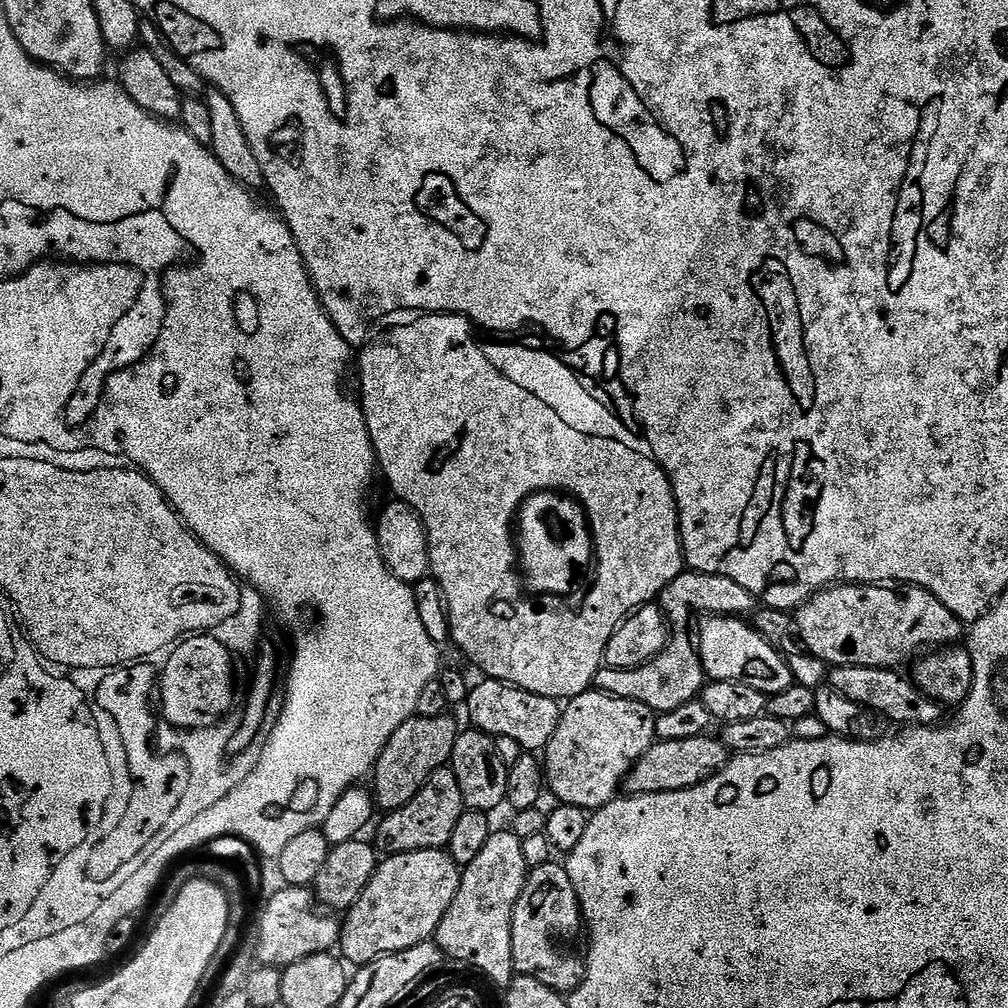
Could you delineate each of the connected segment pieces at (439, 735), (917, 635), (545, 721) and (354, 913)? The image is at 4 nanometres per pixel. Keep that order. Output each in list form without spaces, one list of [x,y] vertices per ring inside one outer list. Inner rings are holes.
[[[448,714],[434,718],[415,715],[412,719],[402,722],[398,730],[394,730],[382,754],[376,759],[374,769],[374,799],[381,813],[397,812],[402,806],[406,806],[406,802],[410,802],[410,798],[414,798],[414,794],[422,790],[427,780],[451,761],[458,727],[456,728],[450,717]]]
[[[837,584],[813,592],[805,604],[795,609],[795,631],[812,655],[829,666],[862,666],[863,668],[899,669],[903,660],[911,661],[925,650],[955,645],[965,635],[965,625],[934,594],[915,586],[884,584]]]
[[[483,679],[478,686],[473,685],[468,694],[466,709],[477,731],[492,737],[504,736],[514,738],[521,749],[528,754],[536,754],[548,747],[562,711],[561,705],[548,696],[539,696],[533,692],[523,691],[500,680]]]
[[[431,848],[397,852],[387,858],[377,863],[366,890],[347,909],[348,917],[343,917],[338,948],[349,965],[363,966],[380,956],[410,950],[410,946],[433,939],[436,927],[456,897],[461,869],[447,851]]]

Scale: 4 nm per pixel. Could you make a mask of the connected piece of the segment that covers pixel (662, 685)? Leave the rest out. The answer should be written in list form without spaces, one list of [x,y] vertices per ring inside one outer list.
[[[685,570],[678,578],[674,578],[674,582],[670,582],[670,586],[664,588],[658,597],[658,603],[664,609],[670,625],[668,644],[653,660],[648,660],[637,668],[601,667],[594,681],[595,687],[608,696],[642,702],[642,706],[657,714],[678,710],[678,706],[686,706],[686,702],[697,699],[704,691],[706,675],[700,660],[700,650],[693,629],[692,632],[688,629],[692,612],[735,617],[744,614],[740,612],[748,612],[752,607],[757,607],[758,601],[750,594],[750,590],[746,590],[746,586],[738,586],[738,582],[730,578]]]

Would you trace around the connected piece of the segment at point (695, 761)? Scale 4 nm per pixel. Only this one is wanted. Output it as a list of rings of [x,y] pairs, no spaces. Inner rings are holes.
[[[712,734],[698,738],[682,738],[680,742],[657,740],[637,764],[632,765],[622,785],[625,793],[634,796],[658,794],[659,792],[677,792],[693,788],[694,785],[708,780],[719,772],[730,759],[730,753],[719,739]]]

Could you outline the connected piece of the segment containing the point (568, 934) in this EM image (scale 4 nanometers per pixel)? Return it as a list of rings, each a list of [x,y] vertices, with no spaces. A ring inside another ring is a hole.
[[[549,862],[531,869],[528,874],[528,880],[524,883],[522,894],[518,898],[518,902],[514,906],[514,914],[512,915],[512,966],[519,975],[529,976],[538,982],[542,982],[542,986],[550,986],[555,992],[561,994],[571,994],[577,986],[586,978],[586,970],[588,969],[588,953],[586,951],[586,925],[584,922],[584,914],[580,910],[578,902],[578,894],[574,890],[574,882],[570,882],[570,874],[567,867],[563,863]]]

